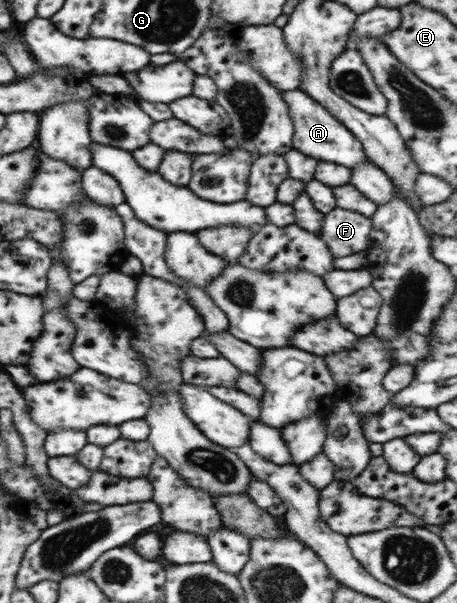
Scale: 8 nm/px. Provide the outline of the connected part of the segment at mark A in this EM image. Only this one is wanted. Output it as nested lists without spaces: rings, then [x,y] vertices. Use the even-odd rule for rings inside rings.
[[[299,89],[284,91],[282,98],[290,109],[290,118],[294,125],[294,150],[314,157],[319,161],[341,164],[349,169],[352,169],[358,163],[367,161],[368,157],[365,156],[361,142],[317,100],[309,97],[307,93]]]

